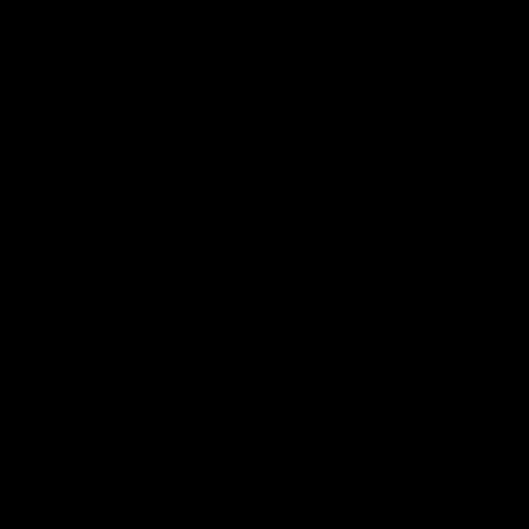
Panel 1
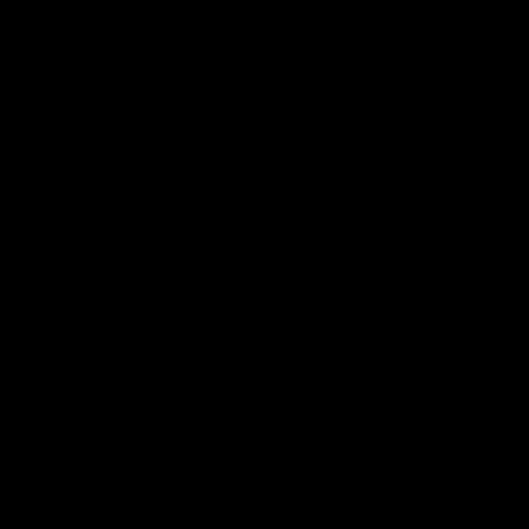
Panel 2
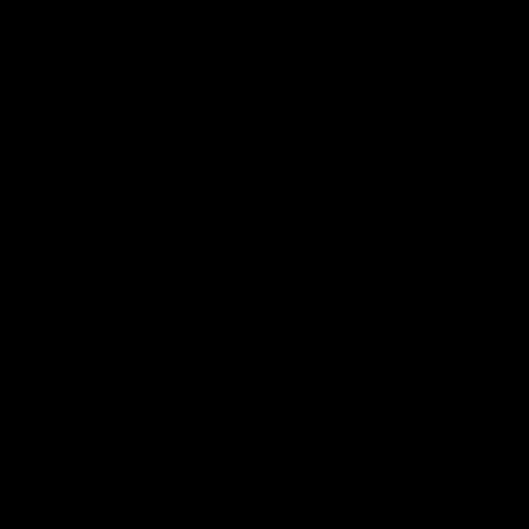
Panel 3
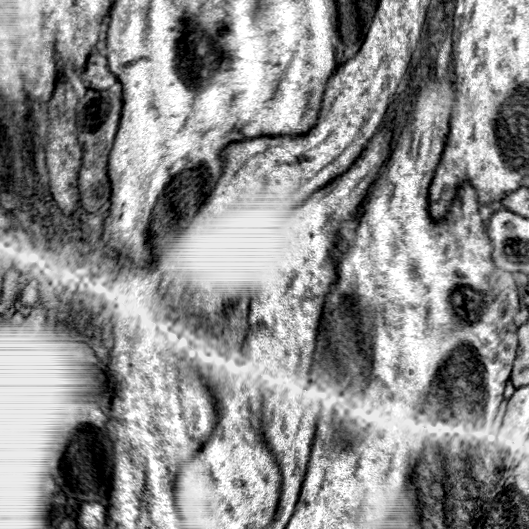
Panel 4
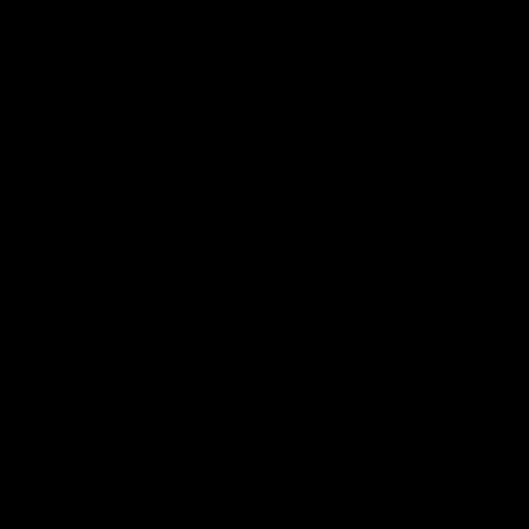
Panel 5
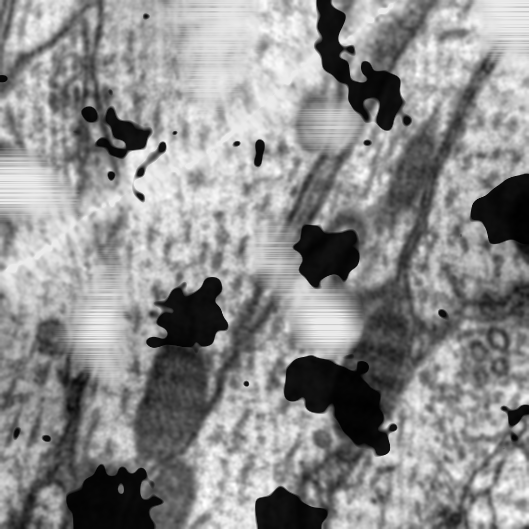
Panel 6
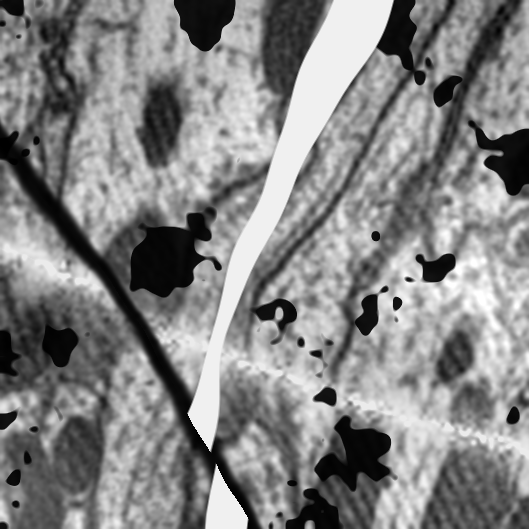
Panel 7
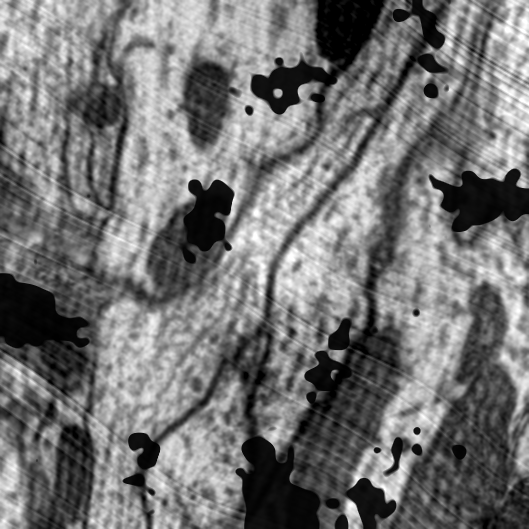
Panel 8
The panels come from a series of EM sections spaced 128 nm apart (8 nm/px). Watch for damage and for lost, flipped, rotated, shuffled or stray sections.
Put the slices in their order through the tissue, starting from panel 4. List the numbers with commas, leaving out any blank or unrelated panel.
4, 8, 7, 6

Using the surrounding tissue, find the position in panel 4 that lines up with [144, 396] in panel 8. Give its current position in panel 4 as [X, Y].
[172, 414]

